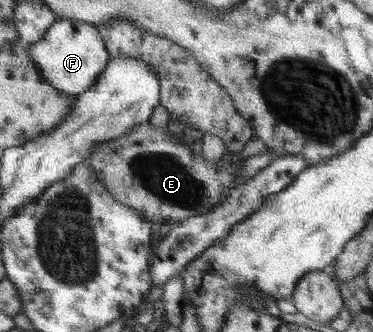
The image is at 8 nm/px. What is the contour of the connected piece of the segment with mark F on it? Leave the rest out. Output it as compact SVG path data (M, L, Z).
M74 18L54 22L38 43L28 46L28 55L38 66L44 81L58 91L76 96L95 84L110 61L106 44L94 25Z

